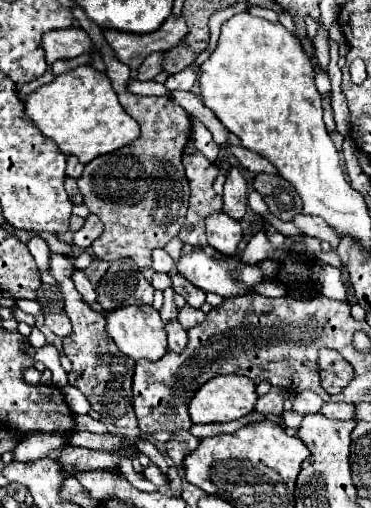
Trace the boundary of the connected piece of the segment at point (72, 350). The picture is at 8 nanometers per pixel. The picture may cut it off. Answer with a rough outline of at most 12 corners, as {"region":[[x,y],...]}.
{"region":[[51,254],[73,332],[63,338],[69,384],[105,420],[133,414],[135,360],[105,330],[69,278],[67,256]]}

